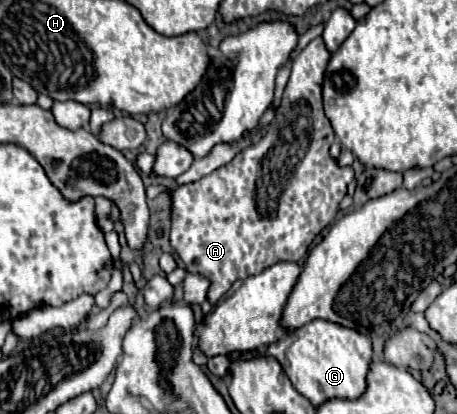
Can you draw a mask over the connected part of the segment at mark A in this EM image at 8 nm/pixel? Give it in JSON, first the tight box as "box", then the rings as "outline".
{"box":[170,37,354,305],"outline":[[[322,37],[310,41],[292,63],[292,73],[286,83],[282,103],[272,121],[274,129],[268,129],[256,145],[248,145],[230,163],[218,167],[200,181],[178,185],[170,191],[170,245],[190,273],[198,273],[210,281],[206,295],[210,305],[216,305],[238,279],[258,275],[278,261],[304,259],[310,243],[326,225],[334,221],[340,209],[346,187],[354,179],[354,169],[340,167],[328,153],[330,145],[334,143],[334,129],[322,109],[322,79],[328,59],[330,53],[326,51]]]}

